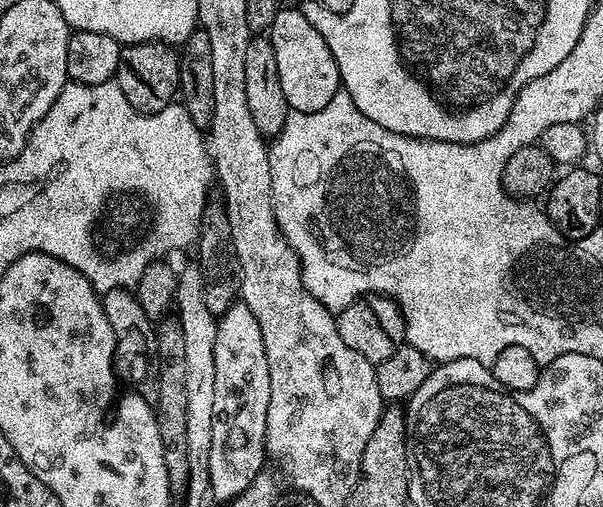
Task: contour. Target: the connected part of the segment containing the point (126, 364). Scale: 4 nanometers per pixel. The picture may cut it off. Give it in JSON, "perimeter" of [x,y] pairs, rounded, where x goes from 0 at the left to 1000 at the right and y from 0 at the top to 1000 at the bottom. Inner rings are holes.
{"perimeter":[[[197,568],[167,582],[172,623],[179,623],[179,639],[186,639],[189,657],[189,734],[197,748],[211,753],[211,763],[232,783],[254,789],[262,781],[262,663],[257,637],[242,621],[239,607],[232,607],[227,586],[214,570]]]}

